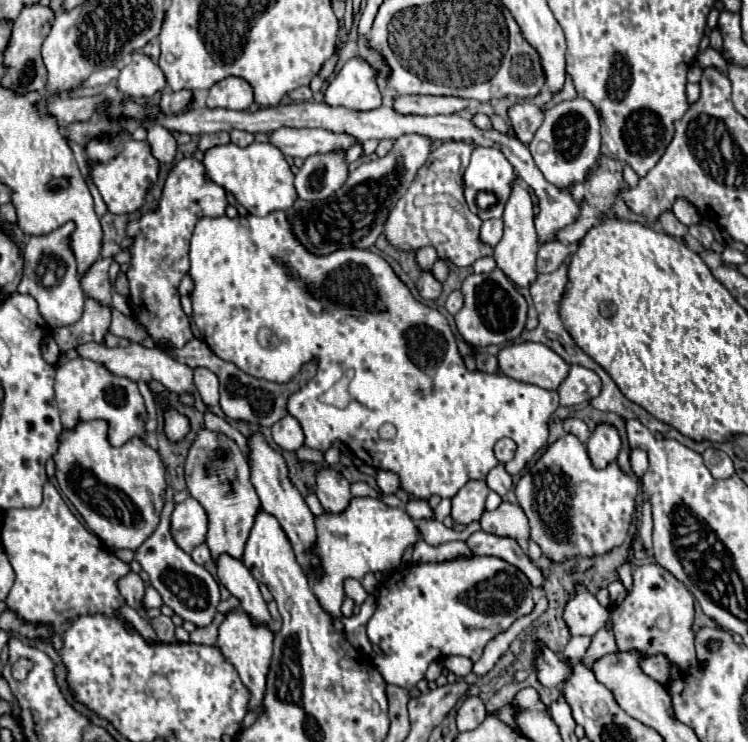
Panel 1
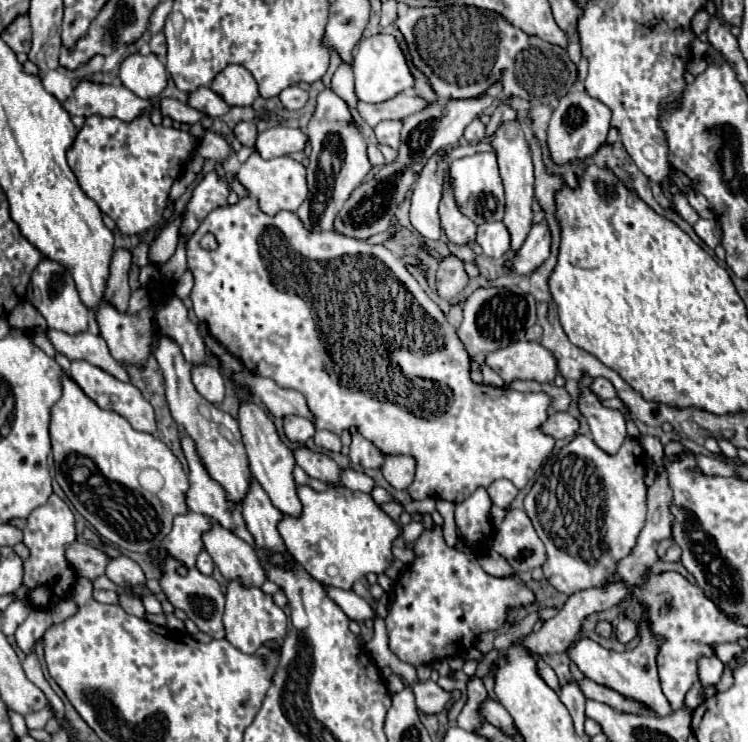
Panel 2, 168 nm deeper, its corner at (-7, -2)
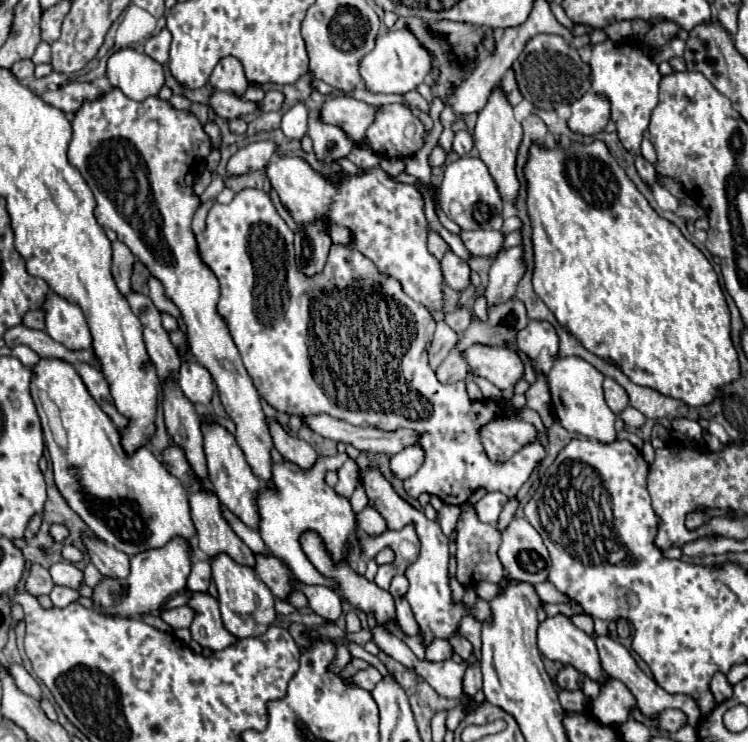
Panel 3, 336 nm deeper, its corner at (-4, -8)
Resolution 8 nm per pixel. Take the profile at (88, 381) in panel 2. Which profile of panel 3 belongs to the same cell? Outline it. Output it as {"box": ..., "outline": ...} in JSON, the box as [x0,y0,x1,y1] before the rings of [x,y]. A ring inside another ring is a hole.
{"box":[74,362,128,430],"outline":[[[76,362],[74,368],[76,368],[78,376],[82,378],[82,382],[86,384],[90,396],[92,396],[92,398],[98,402],[98,406],[112,418],[112,422],[116,424],[116,428],[118,428],[118,430],[126,430],[128,418],[122,416],[122,414],[116,410],[116,406],[114,406],[114,402],[112,402],[110,386],[108,386],[104,374],[102,374],[98,368],[88,366],[88,364],[80,364],[80,362]]]}

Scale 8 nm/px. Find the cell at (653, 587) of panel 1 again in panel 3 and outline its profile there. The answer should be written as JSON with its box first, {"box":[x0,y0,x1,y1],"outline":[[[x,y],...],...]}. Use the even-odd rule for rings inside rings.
{"box":[710,672,732,702],"outline":[[[716,672],[712,676],[712,680],[710,680],[710,692],[714,694],[716,702],[724,702],[724,700],[728,700],[732,696],[732,686],[728,684],[728,680],[726,680],[726,676],[722,672]]]}

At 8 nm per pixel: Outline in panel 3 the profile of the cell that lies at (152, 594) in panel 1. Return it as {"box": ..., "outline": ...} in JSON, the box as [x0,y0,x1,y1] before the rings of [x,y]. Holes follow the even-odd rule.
{"box":[50,585,80,606],"outline":[[[55,585],[54,590],[50,592],[50,598],[52,598],[52,602],[56,606],[66,606],[66,604],[77,601],[79,596],[80,594],[77,590],[59,585]]]}

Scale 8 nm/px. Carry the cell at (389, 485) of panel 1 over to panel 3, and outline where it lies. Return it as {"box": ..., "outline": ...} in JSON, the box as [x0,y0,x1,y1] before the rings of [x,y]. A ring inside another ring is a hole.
{"box":[390,446,424,480],"outline":[[[410,446],[390,458],[390,470],[398,480],[406,480],[418,472],[422,462],[424,462],[424,452],[418,446]]]}

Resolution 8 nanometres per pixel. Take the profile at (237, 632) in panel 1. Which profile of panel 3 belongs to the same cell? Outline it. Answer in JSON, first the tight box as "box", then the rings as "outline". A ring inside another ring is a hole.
{"box":[210,554,278,640],"outline":[[[226,554],[212,558],[210,564],[212,564],[214,582],[218,588],[218,602],[220,602],[224,628],[240,640],[250,636],[262,636],[278,618],[274,610],[274,594],[268,590],[268,586],[264,586],[264,582],[256,578],[252,568],[232,562],[232,558],[228,558]]]}

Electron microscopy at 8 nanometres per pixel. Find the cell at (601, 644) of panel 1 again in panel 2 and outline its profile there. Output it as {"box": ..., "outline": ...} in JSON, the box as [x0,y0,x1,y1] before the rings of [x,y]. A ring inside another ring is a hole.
{"box":[617,618,637,642],"outline":[[[623,618],[619,624],[617,624],[617,640],[621,642],[631,642],[637,634],[637,626],[629,620],[629,618]]]}

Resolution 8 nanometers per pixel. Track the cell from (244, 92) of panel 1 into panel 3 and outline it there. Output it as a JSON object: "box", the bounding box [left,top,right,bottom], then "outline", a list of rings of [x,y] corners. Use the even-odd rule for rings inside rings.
{"box":[210,56,248,96],"outline":[[[232,56],[222,58],[212,76],[210,76],[210,86],[214,90],[222,90],[222,92],[232,92],[236,96],[244,96],[246,88],[248,88],[248,80],[244,76],[244,70],[240,66],[240,62]]]}

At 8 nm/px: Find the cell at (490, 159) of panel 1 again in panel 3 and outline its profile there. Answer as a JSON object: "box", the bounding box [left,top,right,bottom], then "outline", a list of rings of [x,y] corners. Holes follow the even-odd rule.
{"box":[440,156,502,230],"outline":[[[462,156],[446,166],[444,182],[440,186],[440,206],[444,214],[454,220],[462,230],[502,228],[502,198],[488,172],[488,166],[476,156]]]}

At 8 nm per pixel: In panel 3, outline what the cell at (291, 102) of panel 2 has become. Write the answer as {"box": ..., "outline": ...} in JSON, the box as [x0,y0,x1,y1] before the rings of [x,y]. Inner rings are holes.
{"box":[258,90,284,112],"outline":[[[268,90],[262,104],[258,104],[258,106],[262,112],[274,112],[274,110],[280,110],[282,104],[284,104],[284,94],[278,90]]]}

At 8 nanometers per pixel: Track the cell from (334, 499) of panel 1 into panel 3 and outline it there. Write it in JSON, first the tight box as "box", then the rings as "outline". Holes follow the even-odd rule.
{"box":[270,422,318,470],"outline":[[[270,422],[270,432],[272,432],[272,438],[274,438],[274,448],[284,456],[284,460],[294,462],[296,466],[300,466],[304,470],[310,470],[316,464],[318,454],[316,454],[316,450],[308,442],[292,438],[276,422]]]}

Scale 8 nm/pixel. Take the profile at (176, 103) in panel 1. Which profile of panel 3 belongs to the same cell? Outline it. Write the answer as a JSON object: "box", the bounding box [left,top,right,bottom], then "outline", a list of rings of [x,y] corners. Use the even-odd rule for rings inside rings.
{"box":[208,90,258,120],"outline":[[[218,90],[210,94],[208,106],[214,110],[216,116],[220,116],[224,120],[234,120],[244,114],[252,114],[258,108],[254,102],[248,102],[244,98],[238,98],[236,94],[218,92]]]}

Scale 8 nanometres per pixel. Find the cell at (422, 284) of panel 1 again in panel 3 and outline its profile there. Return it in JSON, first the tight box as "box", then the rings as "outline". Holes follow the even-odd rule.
{"box":[440,250,470,292],"outline":[[[448,250],[444,254],[444,258],[440,260],[440,266],[442,266],[444,282],[452,290],[460,292],[460,290],[464,290],[470,284],[470,266],[462,258],[458,258],[454,252]]]}

